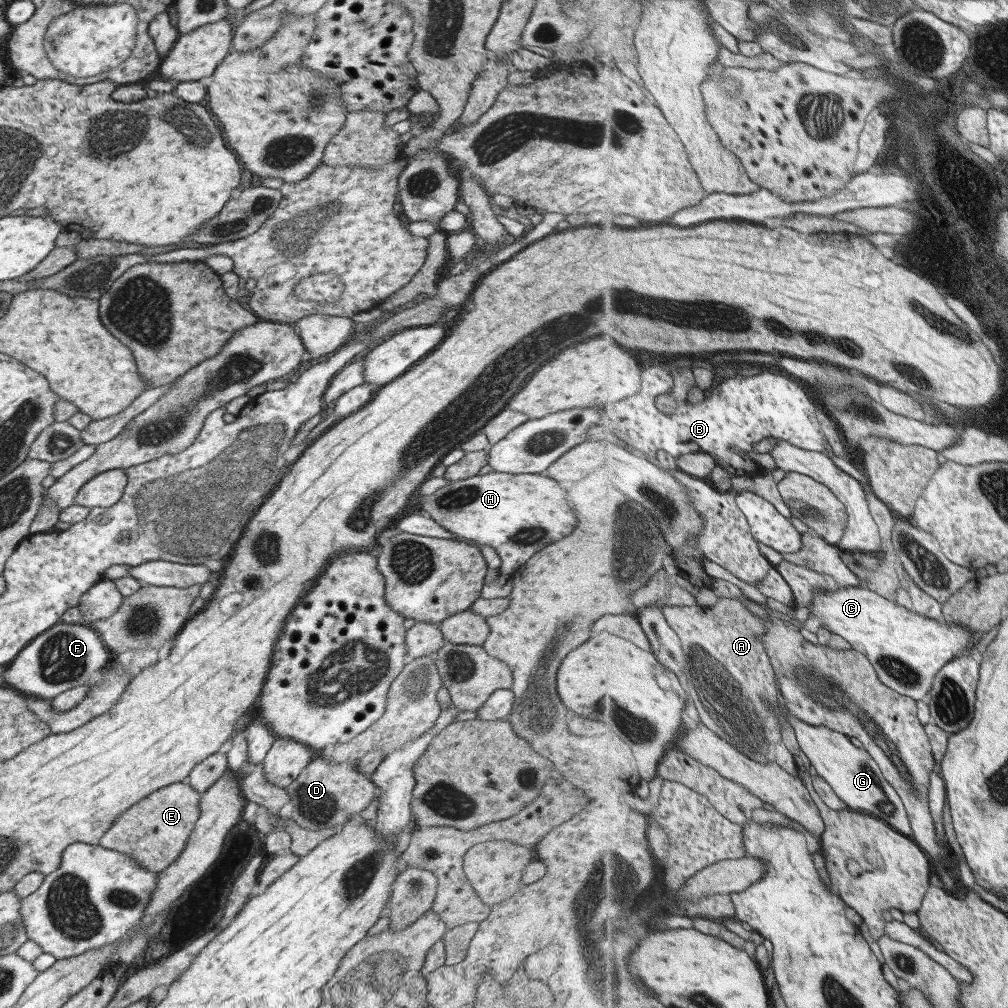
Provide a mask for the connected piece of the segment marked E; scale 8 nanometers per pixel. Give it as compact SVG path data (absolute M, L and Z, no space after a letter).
M185 781L155 790L155 793L150 793L119 814L111 827L103 833L98 846L123 853L135 859L142 868L158 873L175 862L175 858L185 848L188 834L199 817L199 798L200 794L195 793Z

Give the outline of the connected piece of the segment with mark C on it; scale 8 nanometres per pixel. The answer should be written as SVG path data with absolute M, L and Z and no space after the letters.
M840 587L839 590L823 592L815 596L816 601L810 609L808 619L796 624L810 632L819 632L819 628L838 634L851 644L851 648L866 654L878 671L879 678L899 694L924 701L934 687L935 677L941 669L961 654L967 654L969 649L980 640L981 634L971 633L962 623L941 621L929 618L921 613L912 612L896 602L891 602L877 592L865 587Z

